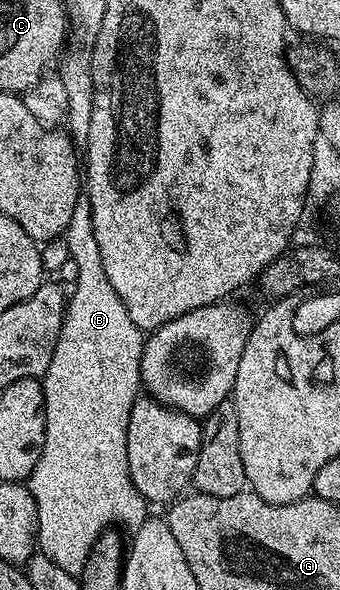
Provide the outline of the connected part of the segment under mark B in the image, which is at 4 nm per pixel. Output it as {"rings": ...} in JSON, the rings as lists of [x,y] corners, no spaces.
{"rings":[[[82,197],[74,205],[74,214],[62,238],[69,247],[71,266],[76,266],[76,288],[67,296],[64,324],[56,342],[54,357],[48,372],[42,376],[46,413],[44,444],[38,465],[28,476],[26,486],[37,503],[39,550],[63,569],[80,573],[101,535],[115,527],[137,529],[150,515],[150,504],[142,498],[138,489],[134,489],[126,461],[130,413],[142,391],[140,366],[146,335],[138,329],[138,325],[134,325],[134,321],[130,321],[130,313],[126,313],[122,297],[118,297],[118,293],[114,293],[114,285],[106,281],[106,268],[102,265],[102,253],[98,250],[98,237],[94,237],[94,221],[87,198]]]}

